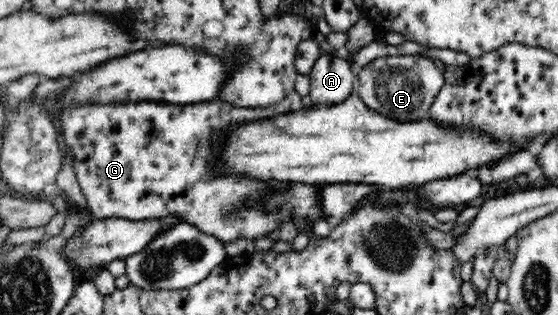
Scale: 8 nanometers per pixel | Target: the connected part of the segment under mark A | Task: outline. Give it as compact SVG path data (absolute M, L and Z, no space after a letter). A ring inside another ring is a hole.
M323 54L308 75L311 80L308 100L317 106L343 103L353 93L355 72L345 59Z

